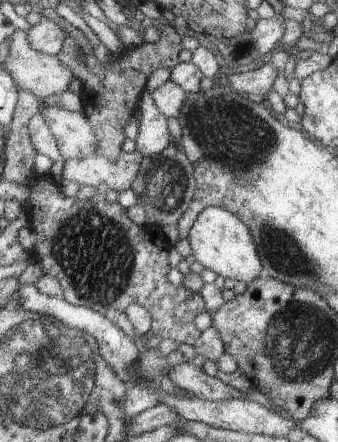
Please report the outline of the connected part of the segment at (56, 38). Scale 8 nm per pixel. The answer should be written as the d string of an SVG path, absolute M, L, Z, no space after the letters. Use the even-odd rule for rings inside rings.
M43 18L26 32L29 45L38 52L57 56L68 33L52 19Z

